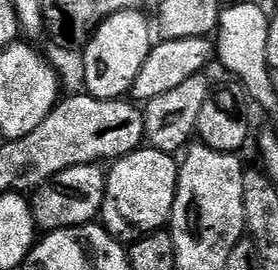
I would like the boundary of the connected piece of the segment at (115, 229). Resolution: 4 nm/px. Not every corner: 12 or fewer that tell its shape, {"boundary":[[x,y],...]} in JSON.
{"boundary":[[143,147],[106,174],[100,224],[133,243],[170,223],[175,154]]}

